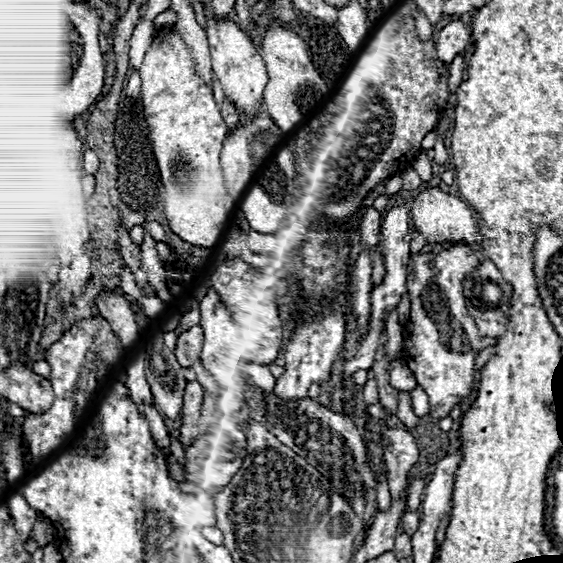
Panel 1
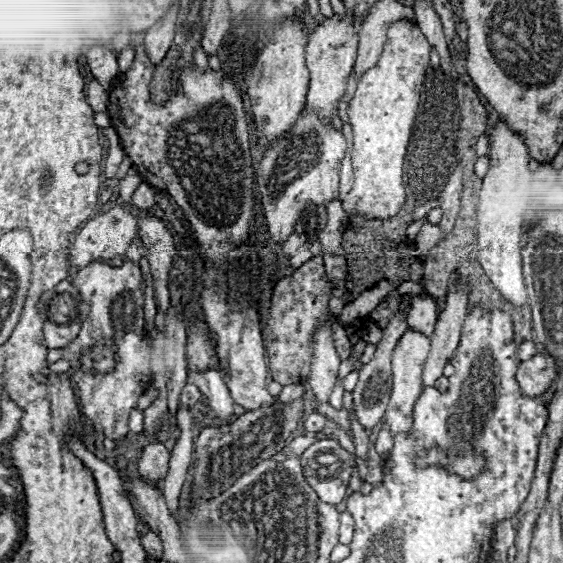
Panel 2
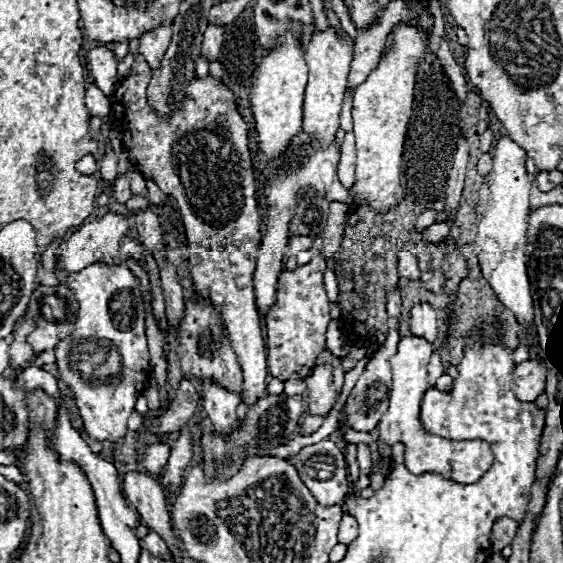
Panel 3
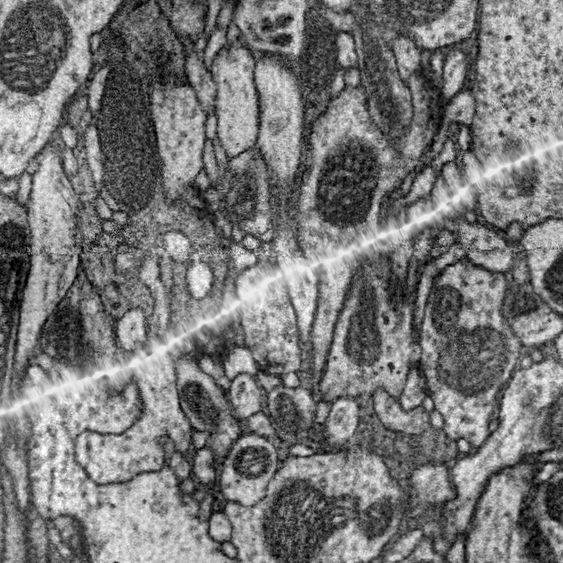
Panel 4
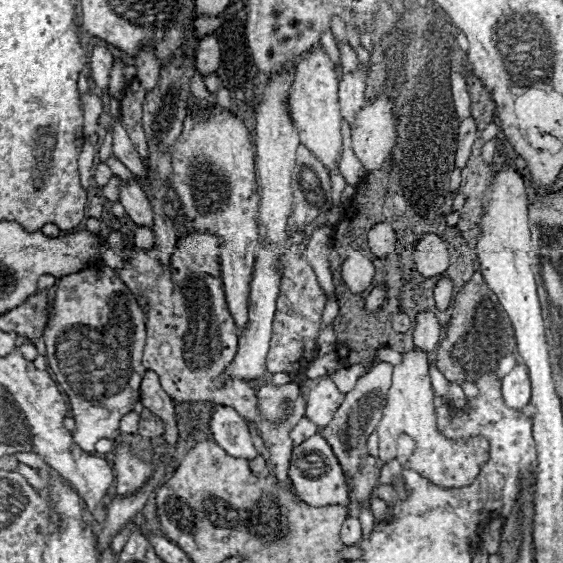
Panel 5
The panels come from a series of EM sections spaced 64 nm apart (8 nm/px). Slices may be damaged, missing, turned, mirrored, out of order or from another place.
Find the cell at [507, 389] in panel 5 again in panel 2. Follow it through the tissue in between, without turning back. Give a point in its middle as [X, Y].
[534, 376]

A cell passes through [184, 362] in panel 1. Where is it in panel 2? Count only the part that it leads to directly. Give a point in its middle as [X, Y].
[342, 347]

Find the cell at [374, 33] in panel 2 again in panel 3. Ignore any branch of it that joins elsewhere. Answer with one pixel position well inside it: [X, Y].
[366, 54]

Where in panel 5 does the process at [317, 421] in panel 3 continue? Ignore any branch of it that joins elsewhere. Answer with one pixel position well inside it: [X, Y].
[304, 429]

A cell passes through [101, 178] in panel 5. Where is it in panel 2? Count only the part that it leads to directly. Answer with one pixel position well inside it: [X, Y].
[115, 153]

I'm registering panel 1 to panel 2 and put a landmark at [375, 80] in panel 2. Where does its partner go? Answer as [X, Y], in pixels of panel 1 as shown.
[198, 99]

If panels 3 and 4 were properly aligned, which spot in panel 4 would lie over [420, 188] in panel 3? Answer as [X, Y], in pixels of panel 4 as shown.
[137, 190]

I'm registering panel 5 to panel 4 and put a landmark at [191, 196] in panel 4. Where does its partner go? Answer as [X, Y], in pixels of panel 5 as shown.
[366, 194]

